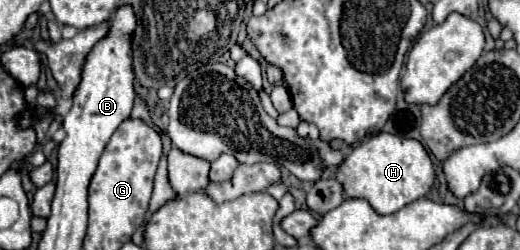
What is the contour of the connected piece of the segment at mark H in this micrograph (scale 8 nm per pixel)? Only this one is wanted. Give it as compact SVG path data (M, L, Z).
M383 131L361 141L337 171L337 181L345 187L345 195L369 201L379 215L391 215L407 203L425 197L431 191L435 177L431 157L417 139Z

